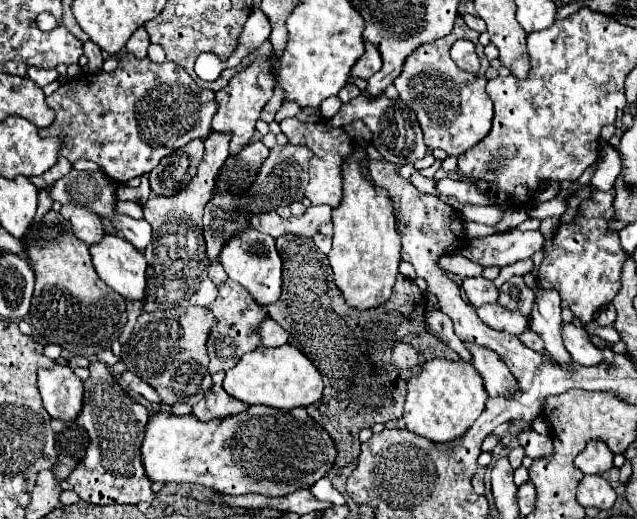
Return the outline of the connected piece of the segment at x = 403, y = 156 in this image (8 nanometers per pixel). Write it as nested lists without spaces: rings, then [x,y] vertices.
[[[380,93],[378,97],[366,97],[366,95],[360,95],[348,103],[344,103],[338,111],[338,115],[334,119],[328,119],[328,127],[342,127],[342,125],[348,125],[352,123],[354,119],[362,119],[368,129],[372,131],[372,143],[374,147],[378,149],[378,153],[394,163],[394,165],[408,165],[408,163],[414,163],[416,159],[422,159],[428,151],[428,147],[424,145],[424,139],[422,139],[422,129],[418,125],[418,119],[416,119],[416,113],[408,107],[406,101],[402,99],[388,99],[384,93]]]

